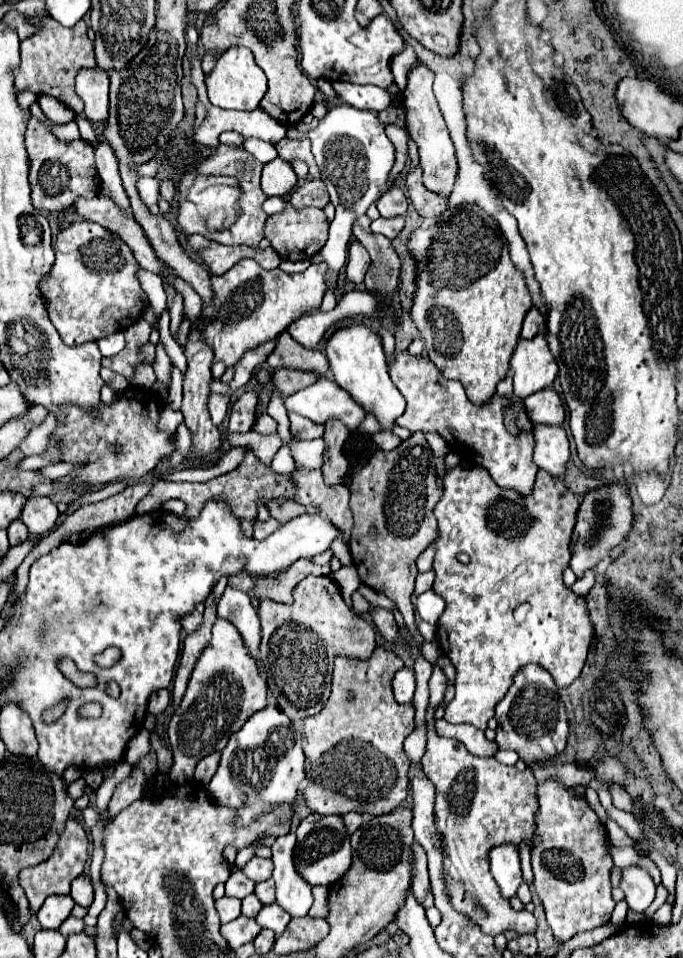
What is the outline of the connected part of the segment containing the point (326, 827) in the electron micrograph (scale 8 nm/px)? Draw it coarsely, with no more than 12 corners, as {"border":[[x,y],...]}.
{"border":[[312,813],[296,829],[294,865],[330,887],[350,867],[342,817]]}

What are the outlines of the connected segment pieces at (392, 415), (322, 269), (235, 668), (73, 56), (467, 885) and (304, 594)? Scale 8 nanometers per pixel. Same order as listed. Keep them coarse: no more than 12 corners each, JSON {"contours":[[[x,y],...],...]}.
{"contours":[[[364,323],[332,333],[334,381],[384,427],[406,401],[380,337]],[[242,259],[212,275],[198,329],[214,361],[276,339],[326,295],[304,273]],[[218,617],[168,723],[172,781],[266,707],[266,681]],[[86,23],[22,41],[16,91],[52,95],[74,113],[74,77],[96,67]],[[429,680],[422,771],[454,909],[488,935],[536,933],[488,853],[534,839],[536,779],[438,737]],[[330,577],[262,599],[260,661],[292,719],[316,715],[336,657],[368,661],[374,629]]]}

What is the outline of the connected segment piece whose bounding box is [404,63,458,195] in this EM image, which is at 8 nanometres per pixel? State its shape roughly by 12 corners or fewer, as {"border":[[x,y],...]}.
{"border":[[408,71],[406,129],[424,185],[450,195],[458,163],[438,109],[434,73]]}

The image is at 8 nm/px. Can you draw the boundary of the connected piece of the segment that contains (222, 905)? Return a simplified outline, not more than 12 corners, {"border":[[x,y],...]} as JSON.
{"border":[[222,897],[216,911],[222,923],[240,915],[240,899]]}

